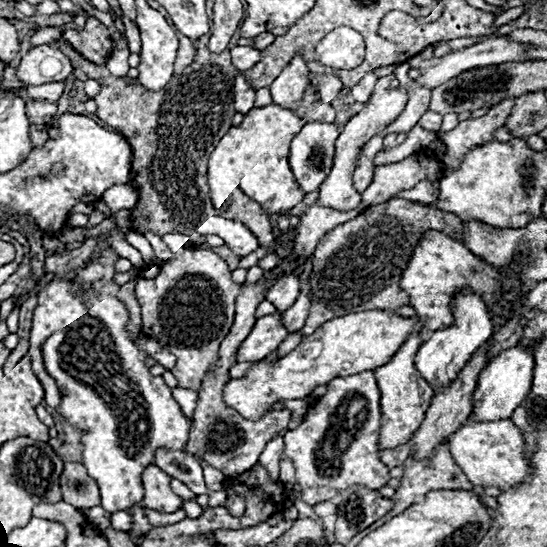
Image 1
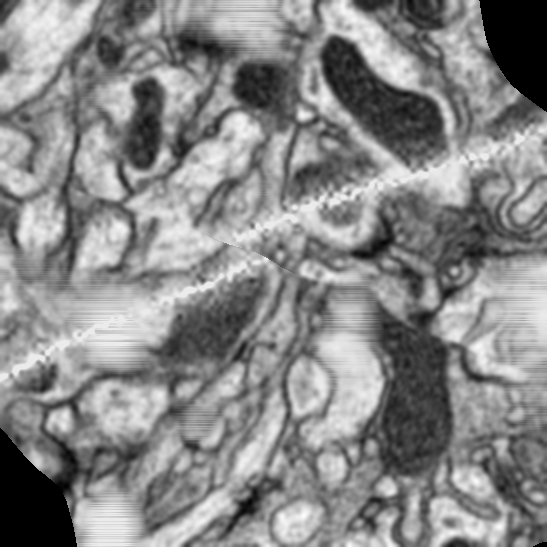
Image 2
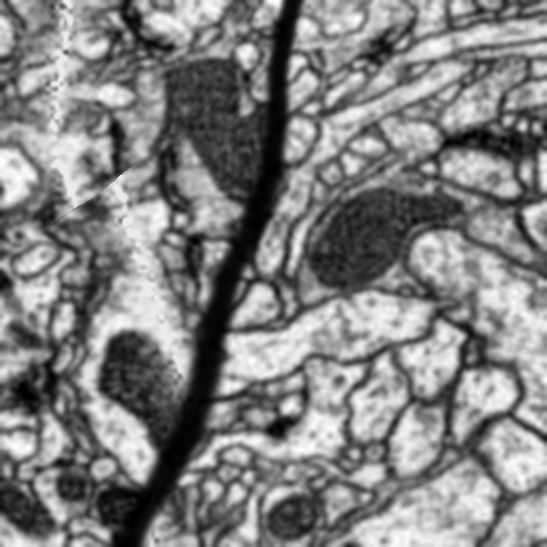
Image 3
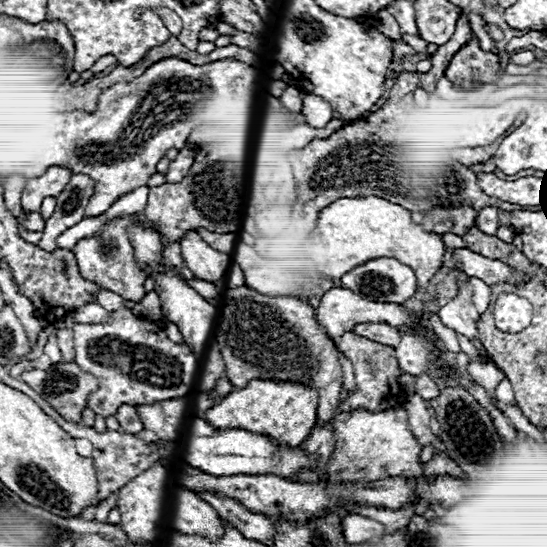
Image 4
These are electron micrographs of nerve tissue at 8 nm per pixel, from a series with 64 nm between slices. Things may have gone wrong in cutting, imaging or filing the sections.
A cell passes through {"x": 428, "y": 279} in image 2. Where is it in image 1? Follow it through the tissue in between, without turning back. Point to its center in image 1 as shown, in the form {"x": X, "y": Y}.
{"x": 119, "y": 197}

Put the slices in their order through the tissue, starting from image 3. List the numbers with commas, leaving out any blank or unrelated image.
3, 2, 1, 4

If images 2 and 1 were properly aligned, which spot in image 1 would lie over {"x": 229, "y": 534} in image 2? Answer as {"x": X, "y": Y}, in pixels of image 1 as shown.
{"x": 431, "y": 39}

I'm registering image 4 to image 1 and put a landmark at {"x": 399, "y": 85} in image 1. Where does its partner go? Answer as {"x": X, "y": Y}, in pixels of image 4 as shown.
{"x": 458, "y": 352}

